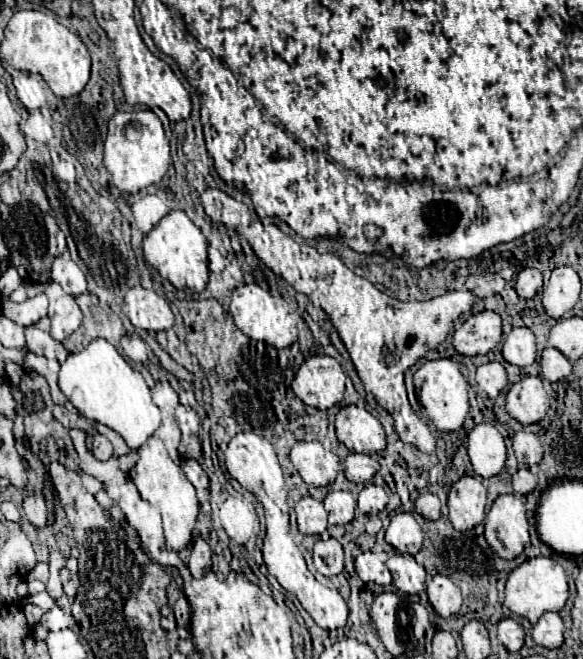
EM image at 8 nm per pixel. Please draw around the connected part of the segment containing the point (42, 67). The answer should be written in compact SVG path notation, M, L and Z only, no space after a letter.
M19 10L13 14L5 28L5 40L1 42L1 58L15 70L25 70L33 74L41 74L49 84L55 96L69 98L79 94L89 82L91 72L91 56L87 46L65 28L57 18L49 12L41 10Z

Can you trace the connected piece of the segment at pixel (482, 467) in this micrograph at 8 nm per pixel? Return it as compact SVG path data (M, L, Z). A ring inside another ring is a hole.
M491 422L477 424L469 432L467 440L469 440L467 450L473 470L481 478L491 478L503 470L507 460L507 450L505 450L503 436Z

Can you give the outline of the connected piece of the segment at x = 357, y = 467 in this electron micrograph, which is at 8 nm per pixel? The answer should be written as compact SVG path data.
M351 452L345 458L345 476L351 482L367 482L371 480L379 470L379 462L375 460L375 456L369 454L355 454Z

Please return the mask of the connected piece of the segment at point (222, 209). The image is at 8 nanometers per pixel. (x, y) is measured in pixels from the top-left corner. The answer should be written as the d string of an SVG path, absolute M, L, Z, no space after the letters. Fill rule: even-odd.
M207 188L201 194L201 204L212 221L233 228L251 244L253 252L267 268L271 268L297 292L303 292L315 306L321 306L327 312L355 364L365 392L371 392L379 406L383 406L393 416L399 438L403 442L415 444L421 452L435 452L435 438L431 436L427 424L421 422L413 412L407 400L403 372L447 338L455 320L463 312L471 310L475 296L469 290L463 290L447 292L425 302L401 302L379 292L369 280L349 270L335 254L319 254L313 246L307 244L299 246L275 224L263 226L243 202L237 202L221 190Z

